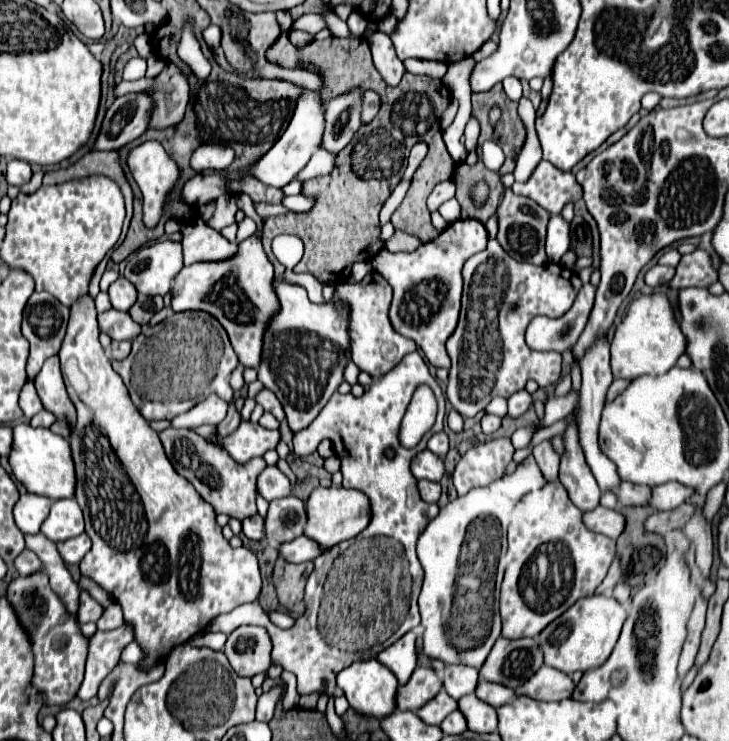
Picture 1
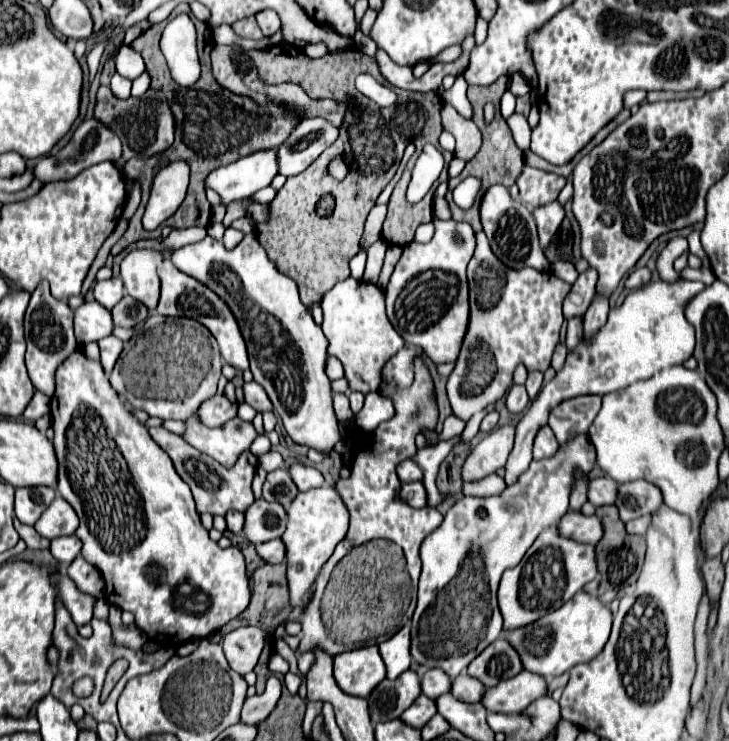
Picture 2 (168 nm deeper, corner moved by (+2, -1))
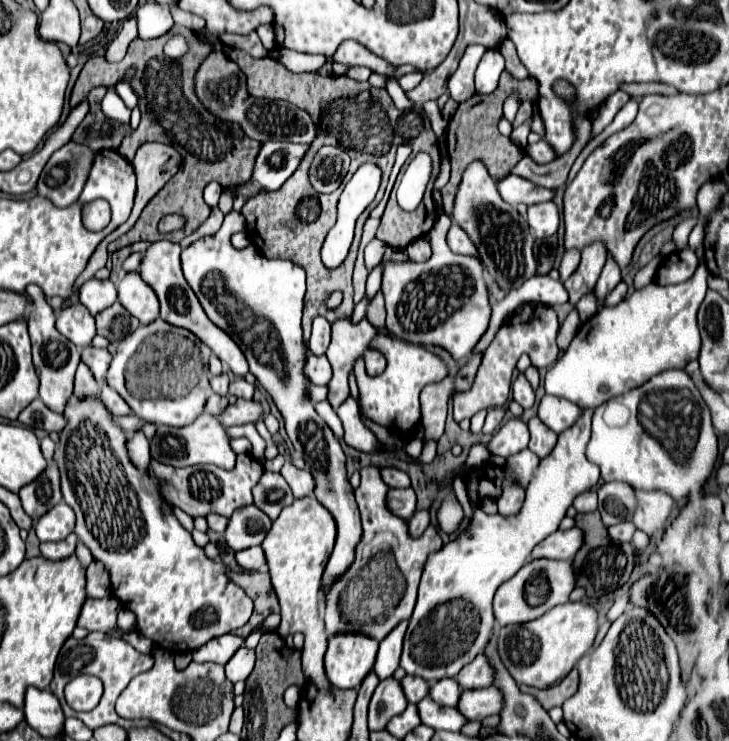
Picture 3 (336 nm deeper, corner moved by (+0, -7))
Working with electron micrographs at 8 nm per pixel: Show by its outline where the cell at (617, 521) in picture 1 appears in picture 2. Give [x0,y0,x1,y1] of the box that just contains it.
[558,510,604,544]

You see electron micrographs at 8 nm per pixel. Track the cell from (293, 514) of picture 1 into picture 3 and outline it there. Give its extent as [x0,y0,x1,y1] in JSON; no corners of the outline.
[224,504,272,552]

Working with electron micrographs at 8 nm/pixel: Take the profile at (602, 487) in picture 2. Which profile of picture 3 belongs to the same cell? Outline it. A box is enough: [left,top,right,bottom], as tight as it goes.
[572,490,596,512]

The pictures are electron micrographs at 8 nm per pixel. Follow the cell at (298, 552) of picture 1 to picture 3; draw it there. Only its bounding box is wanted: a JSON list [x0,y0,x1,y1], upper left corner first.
[234,546,266,570]

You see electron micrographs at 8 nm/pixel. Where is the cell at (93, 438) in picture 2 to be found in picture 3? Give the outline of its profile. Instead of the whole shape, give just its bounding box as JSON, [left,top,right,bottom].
[54,398,252,652]

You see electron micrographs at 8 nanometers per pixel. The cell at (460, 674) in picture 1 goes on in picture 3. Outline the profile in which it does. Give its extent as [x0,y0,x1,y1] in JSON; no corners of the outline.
[400,676,428,704]

